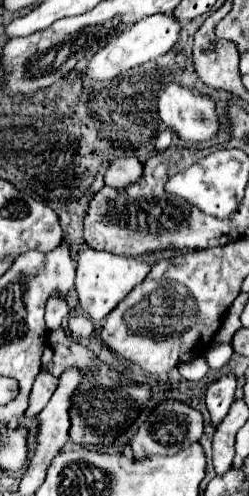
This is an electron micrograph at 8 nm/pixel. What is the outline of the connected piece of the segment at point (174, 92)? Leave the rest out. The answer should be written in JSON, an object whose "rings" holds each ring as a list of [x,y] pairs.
{"rings":[[[170,83],[158,99],[160,119],[176,131],[176,135],[188,145],[200,145],[216,137],[218,121],[214,103],[176,83]]]}

